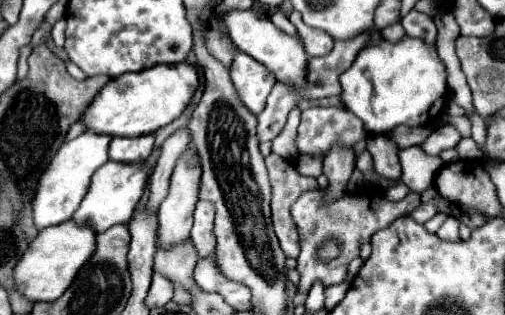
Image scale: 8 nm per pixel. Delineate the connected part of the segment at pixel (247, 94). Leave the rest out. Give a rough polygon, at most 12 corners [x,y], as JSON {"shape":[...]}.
{"shape":[[238,51],[230,79],[254,115],[266,107],[274,75]]}

